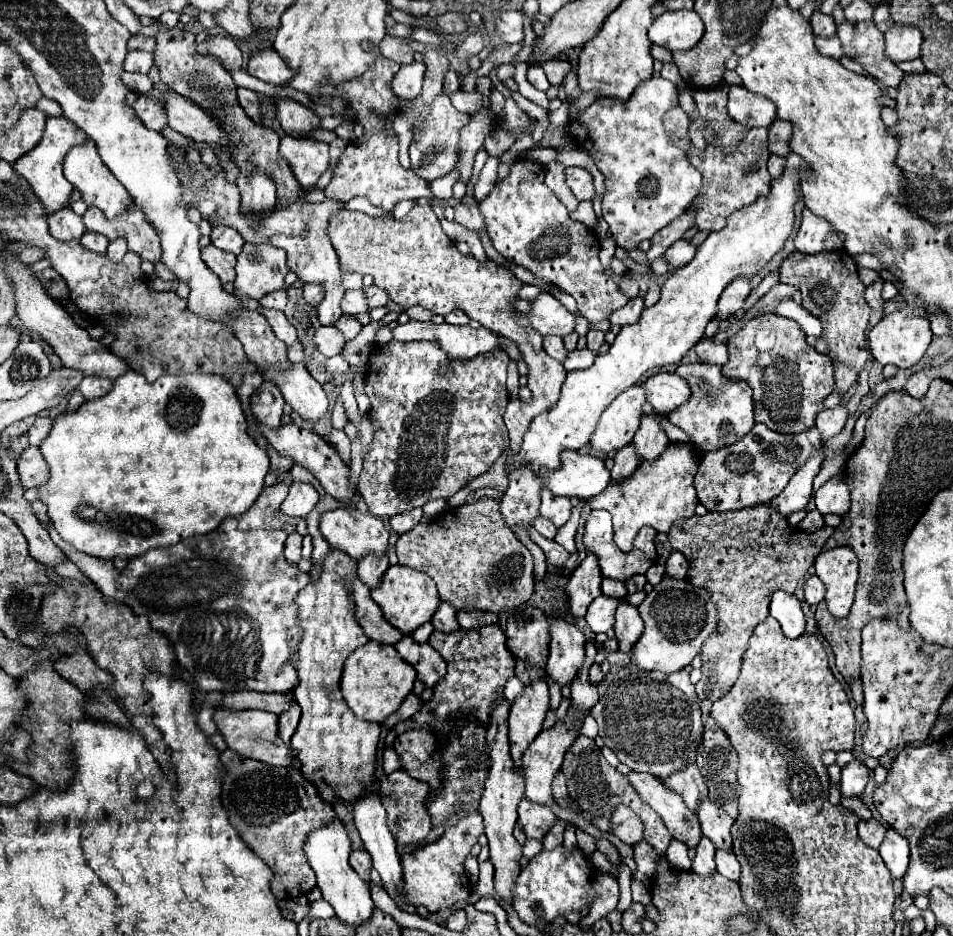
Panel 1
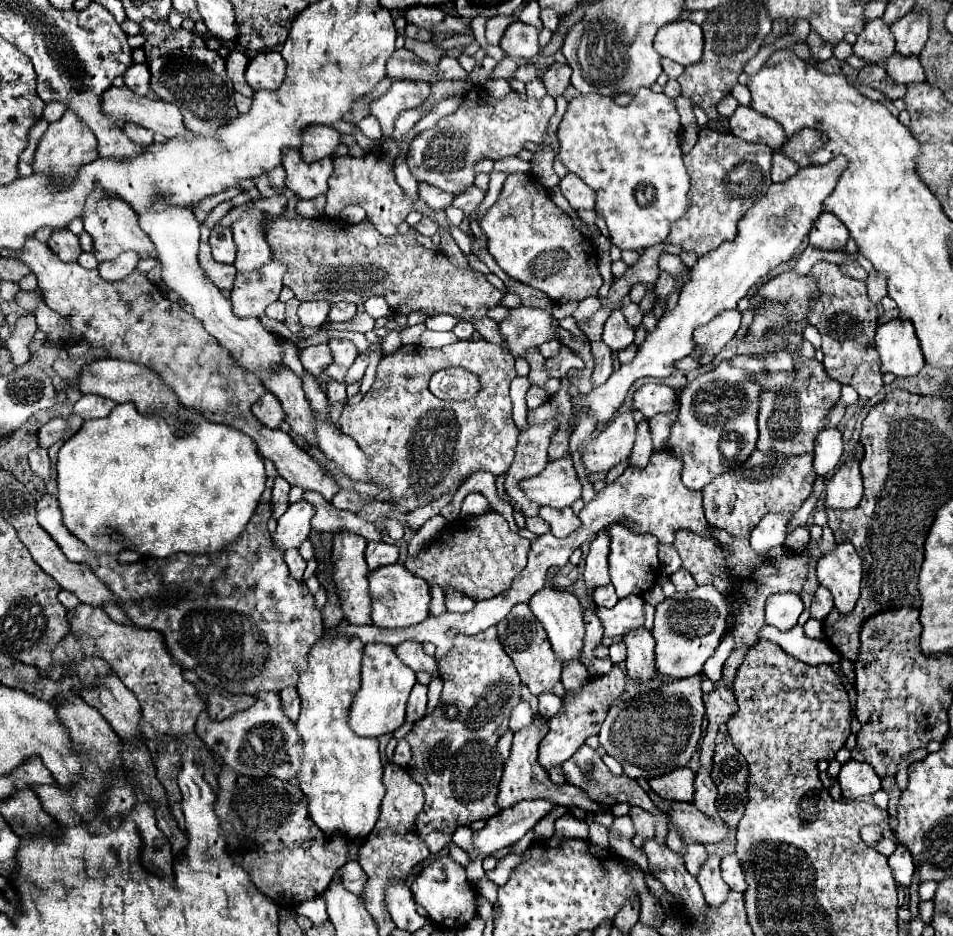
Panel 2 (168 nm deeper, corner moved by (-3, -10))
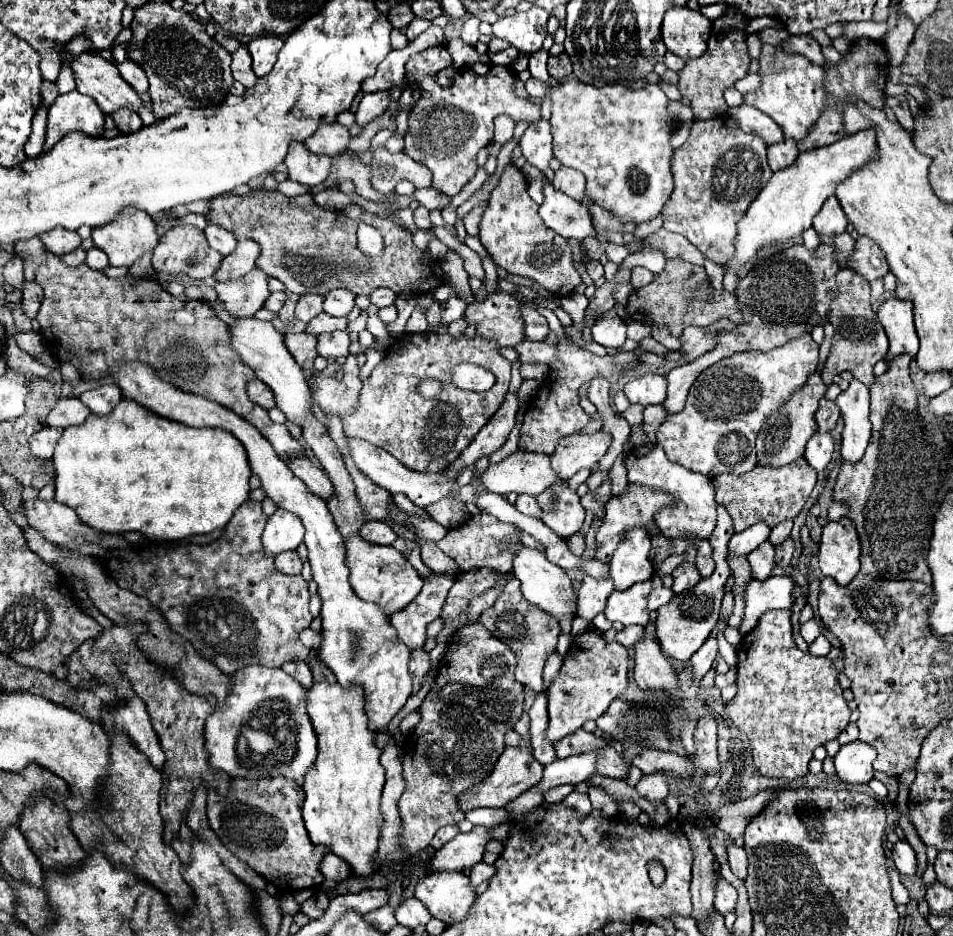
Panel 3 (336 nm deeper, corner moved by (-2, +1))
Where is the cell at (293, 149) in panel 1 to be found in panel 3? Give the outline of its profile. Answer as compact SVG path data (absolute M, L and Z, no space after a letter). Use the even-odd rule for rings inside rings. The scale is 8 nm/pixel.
M289 144L289 154L285 158L289 168L289 178L307 186L317 186L329 176L331 158L323 154L313 154L305 144Z

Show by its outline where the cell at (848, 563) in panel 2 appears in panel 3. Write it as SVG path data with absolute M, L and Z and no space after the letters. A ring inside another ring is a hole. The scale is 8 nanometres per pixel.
M847 516L829 522L823 528L819 542L819 566L825 576L831 576L839 586L847 586L859 572L859 536L853 520Z

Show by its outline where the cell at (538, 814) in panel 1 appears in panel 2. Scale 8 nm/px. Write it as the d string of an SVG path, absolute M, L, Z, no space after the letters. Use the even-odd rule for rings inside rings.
M566 813L564 817L556 819L554 823L554 833L558 837L566 837L566 839L588 839L588 825L584 821L574 819L574 815Z

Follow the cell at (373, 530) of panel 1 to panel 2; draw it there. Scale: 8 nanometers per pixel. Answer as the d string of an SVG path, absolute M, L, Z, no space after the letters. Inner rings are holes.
M306 491L304 499L310 501L316 507L316 515L312 517L312 529L316 531L328 531L328 533L356 533L364 537L366 541L382 541L380 531L366 519L350 513L350 511L338 511L328 503L320 493Z

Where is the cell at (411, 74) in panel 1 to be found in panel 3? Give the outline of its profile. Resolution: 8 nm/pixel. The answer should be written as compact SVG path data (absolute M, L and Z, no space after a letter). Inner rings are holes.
M375 92L375 94L365 94L359 102L359 110L357 110L357 124L365 126L369 124L373 118L377 118L379 114L385 112L389 104L389 92Z

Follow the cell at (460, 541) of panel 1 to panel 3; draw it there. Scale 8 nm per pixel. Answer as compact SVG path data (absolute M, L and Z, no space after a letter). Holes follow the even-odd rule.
M479 512L477 516L471 516L465 524L449 530L449 534L437 542L437 546L451 556L461 570L475 570L475 568L491 568L499 574L511 572L513 552L509 550L515 542L519 542L519 532L511 524L499 522L495 516Z

